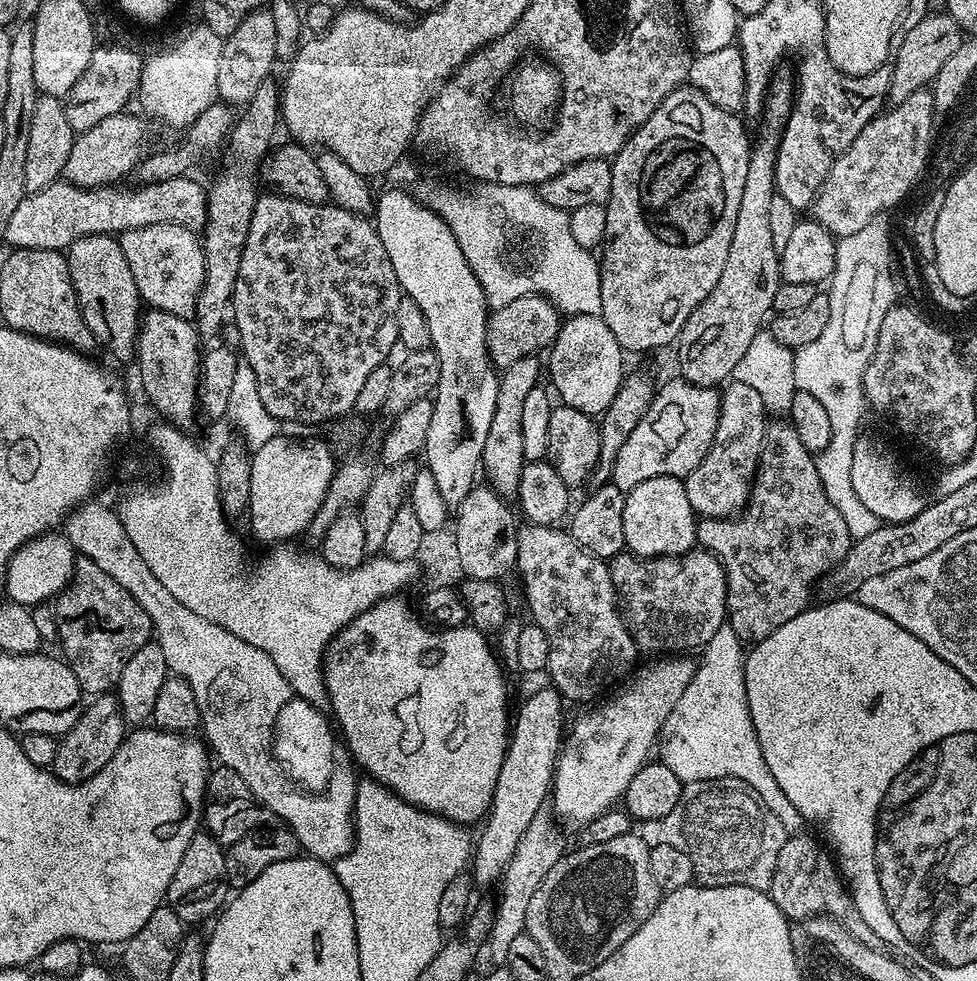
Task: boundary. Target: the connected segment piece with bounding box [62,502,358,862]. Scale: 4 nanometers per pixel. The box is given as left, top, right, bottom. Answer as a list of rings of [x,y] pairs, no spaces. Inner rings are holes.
[[[85,502],[75,509],[63,525],[63,535],[68,537],[83,559],[94,562],[102,574],[110,574],[110,578],[114,578],[114,582],[118,582],[118,586],[122,586],[122,590],[126,590],[126,594],[146,610],[152,623],[154,642],[166,657],[169,673],[190,682],[190,690],[194,690],[202,736],[211,755],[215,759],[217,756],[223,767],[234,770],[234,774],[250,786],[256,799],[267,804],[273,817],[296,835],[301,849],[313,860],[335,862],[343,858],[352,849],[358,772],[347,747],[334,735],[329,717],[324,717],[317,705],[303,700],[292,689],[266,650],[258,650],[258,646],[242,642],[238,634],[230,634],[230,630],[214,622],[206,622],[206,618],[182,606],[182,602],[178,602],[174,594],[154,578],[150,566],[142,562],[142,554],[134,550],[134,542],[130,542],[130,534],[126,534],[126,526],[122,526],[119,511],[96,503]]]

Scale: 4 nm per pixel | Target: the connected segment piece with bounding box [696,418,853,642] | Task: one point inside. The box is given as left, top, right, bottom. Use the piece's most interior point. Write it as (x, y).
(789, 511)

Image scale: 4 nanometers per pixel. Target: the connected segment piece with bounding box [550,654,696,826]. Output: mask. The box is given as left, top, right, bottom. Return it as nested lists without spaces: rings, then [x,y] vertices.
[[[668,654],[653,659],[656,661],[645,668],[637,667],[617,696],[609,695],[600,702],[605,704],[597,703],[593,712],[586,713],[573,728],[571,725],[560,749],[550,795],[551,805],[556,806],[561,821],[575,826],[589,824],[623,797],[630,778],[638,774],[643,764],[649,763],[648,755],[651,752],[653,755],[657,747],[670,710],[678,706],[678,698],[690,686],[696,673],[692,658],[688,654]]]

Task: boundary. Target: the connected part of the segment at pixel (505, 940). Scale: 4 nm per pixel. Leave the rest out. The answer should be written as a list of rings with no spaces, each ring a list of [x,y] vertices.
[[[539,814],[527,826],[526,832],[522,834],[518,842],[517,849],[514,850],[513,857],[504,868],[502,879],[499,881],[500,901],[494,904],[494,915],[492,918],[492,929],[488,931],[486,945],[492,951],[492,956],[496,962],[507,961],[510,941],[518,938],[526,926],[526,909],[530,907],[530,898],[534,898],[534,890],[542,886],[542,878],[554,870],[554,866],[559,862],[562,855],[560,849],[560,832],[556,829],[557,821]]]

